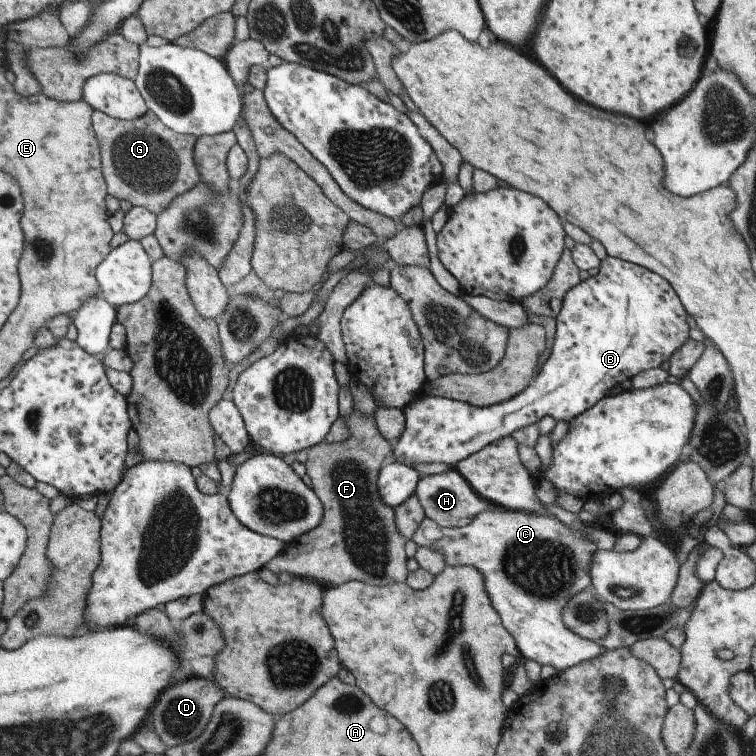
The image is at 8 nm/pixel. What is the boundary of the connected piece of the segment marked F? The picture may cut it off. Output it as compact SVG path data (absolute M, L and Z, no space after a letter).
M354 412L345 419L351 436L339 443L320 442L307 450L306 467L312 481L313 490L324 502L324 522L315 530L300 536L265 566L277 572L286 572L293 577L311 579L327 587L336 587L352 580L360 580L372 585L385 586L391 583L405 583L408 569L405 544L407 539L401 534L396 523L396 509L382 499L379 486L380 472L390 460L394 444L379 432L374 414L361 416Z

